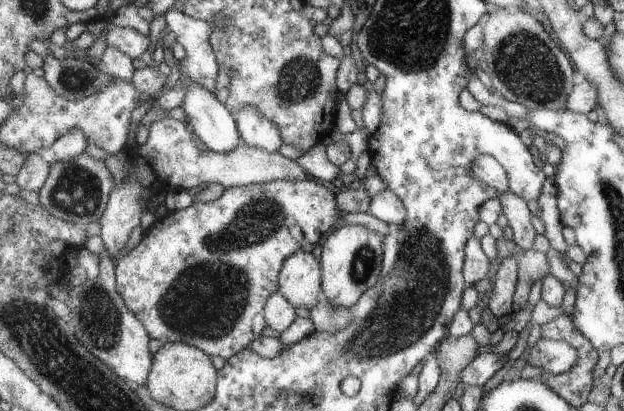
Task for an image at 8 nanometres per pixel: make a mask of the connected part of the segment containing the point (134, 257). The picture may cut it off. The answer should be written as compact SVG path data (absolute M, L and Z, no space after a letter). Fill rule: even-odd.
M314 178L301 180L283 179L268 183L255 183L240 187L229 187L221 198L213 202L204 203L197 197L192 205L182 210L170 211L157 219L146 231L140 243L127 254L122 254L115 262L118 292L124 298L125 304L136 314L136 317L146 326L152 339L161 341L163 345L171 343L185 343L209 356L219 356L225 361L249 348L255 339L269 333L269 324L265 320L265 307L271 295L279 291L280 275L286 260L299 251L312 252L332 230L339 219L341 210L337 206L337 194L331 186L322 184Z

